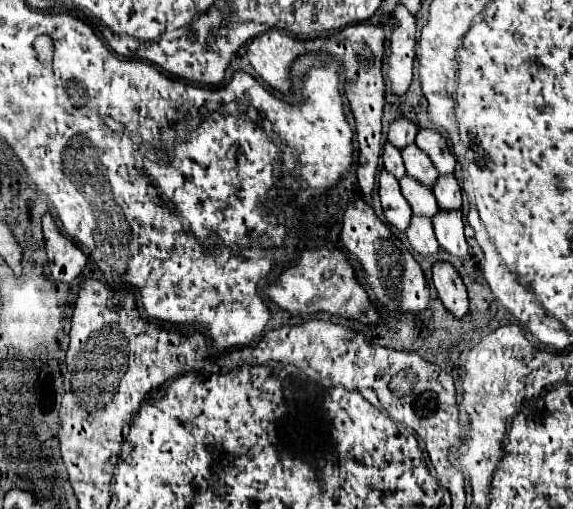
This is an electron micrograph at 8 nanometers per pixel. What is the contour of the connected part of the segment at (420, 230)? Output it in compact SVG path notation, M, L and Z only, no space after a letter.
M411 217L409 229L405 231L411 247L415 251L419 251L421 255L435 255L439 251L435 233L433 233L433 225L429 221L425 221L425 217Z

